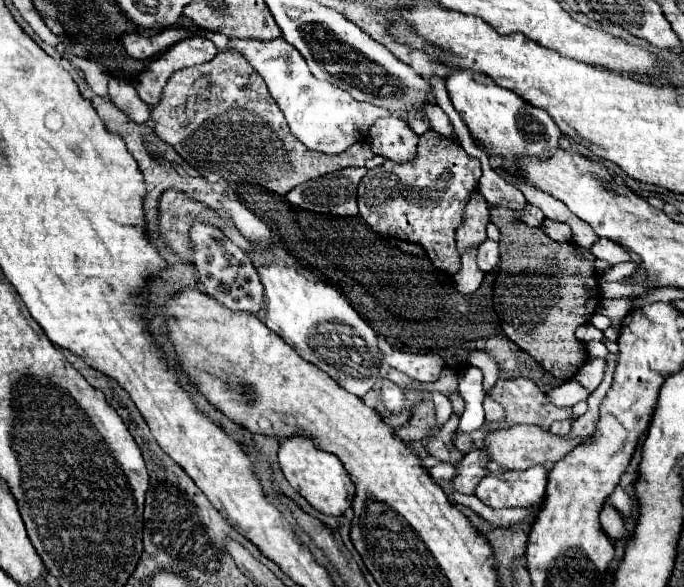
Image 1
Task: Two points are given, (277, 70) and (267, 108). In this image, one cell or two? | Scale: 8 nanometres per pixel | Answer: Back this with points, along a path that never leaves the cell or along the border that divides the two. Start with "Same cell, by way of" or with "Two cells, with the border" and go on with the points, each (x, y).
Two cells, with the border (228, 50), (242, 53), (243, 57), (257, 70), (257, 73), (267, 84), (271, 97), (275, 99), (279, 109), (285, 115), (290, 132), (306, 147)

